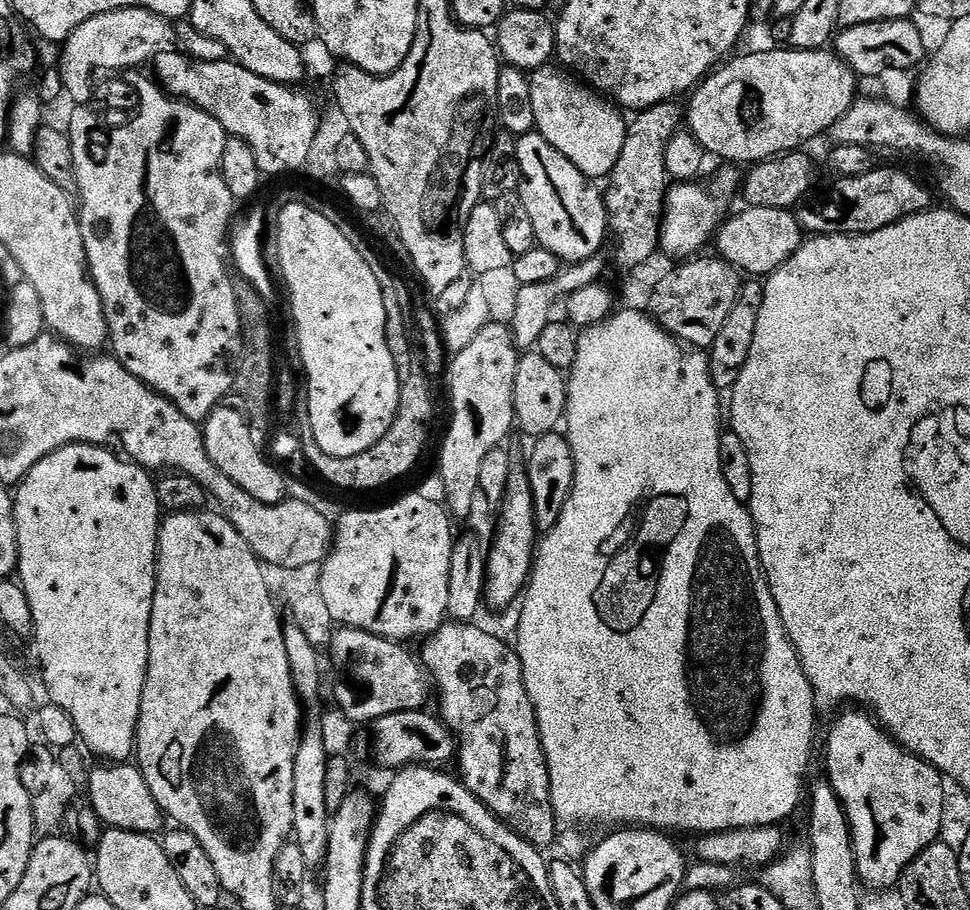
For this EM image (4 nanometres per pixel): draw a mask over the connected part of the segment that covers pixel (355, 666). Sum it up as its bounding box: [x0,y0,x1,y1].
[332,629,434,725]

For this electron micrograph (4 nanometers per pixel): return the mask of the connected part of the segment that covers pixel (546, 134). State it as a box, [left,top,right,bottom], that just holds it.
[529,65,627,179]

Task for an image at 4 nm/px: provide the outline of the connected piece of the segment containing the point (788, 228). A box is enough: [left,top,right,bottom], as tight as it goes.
[714,207,806,278]

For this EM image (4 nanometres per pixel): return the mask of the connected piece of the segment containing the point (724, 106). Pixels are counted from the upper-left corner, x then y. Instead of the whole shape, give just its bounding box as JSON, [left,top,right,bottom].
[686,46,858,166]

